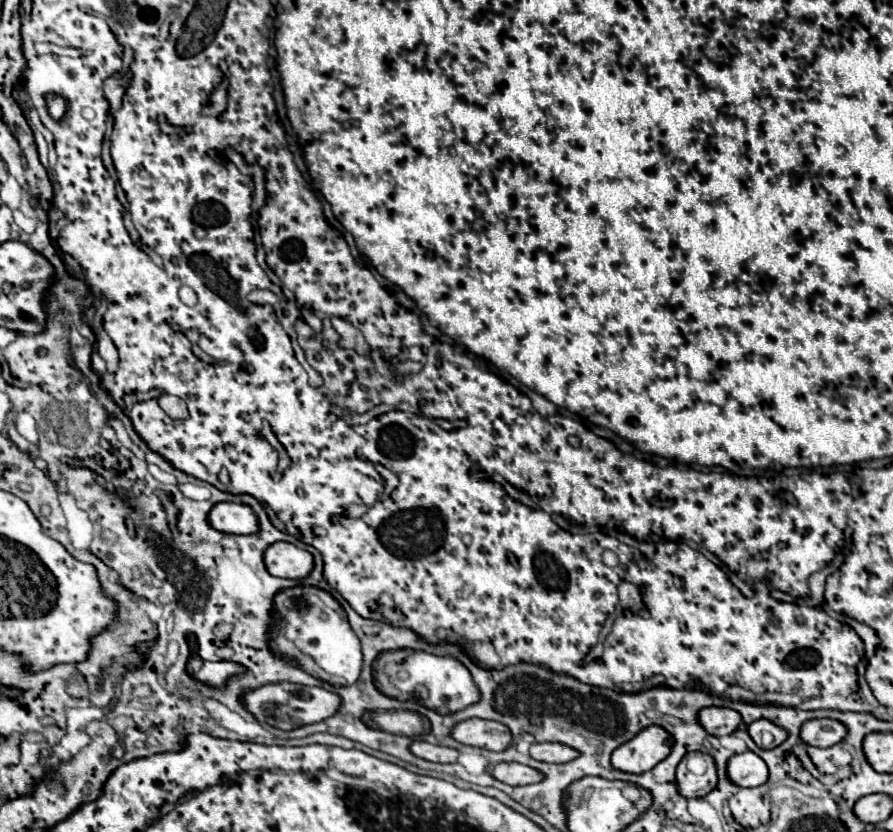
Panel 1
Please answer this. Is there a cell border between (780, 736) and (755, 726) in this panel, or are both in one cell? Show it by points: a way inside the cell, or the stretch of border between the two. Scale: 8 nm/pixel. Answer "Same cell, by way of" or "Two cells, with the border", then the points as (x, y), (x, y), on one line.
Same cell, by way of (772, 729)

